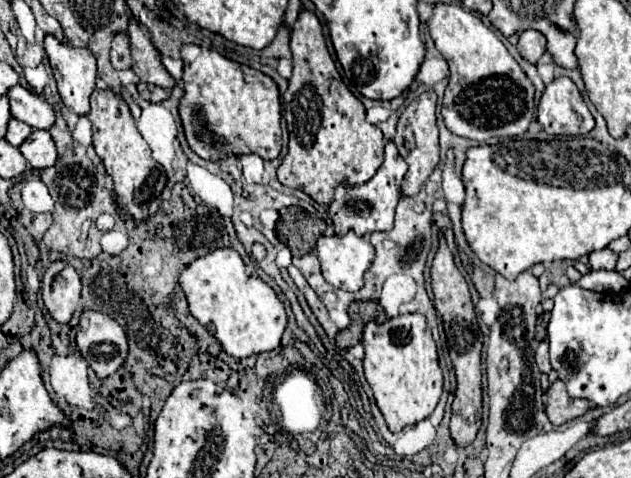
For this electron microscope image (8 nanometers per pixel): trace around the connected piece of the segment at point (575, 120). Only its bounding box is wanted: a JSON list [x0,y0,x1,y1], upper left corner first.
[537,76,595,136]

